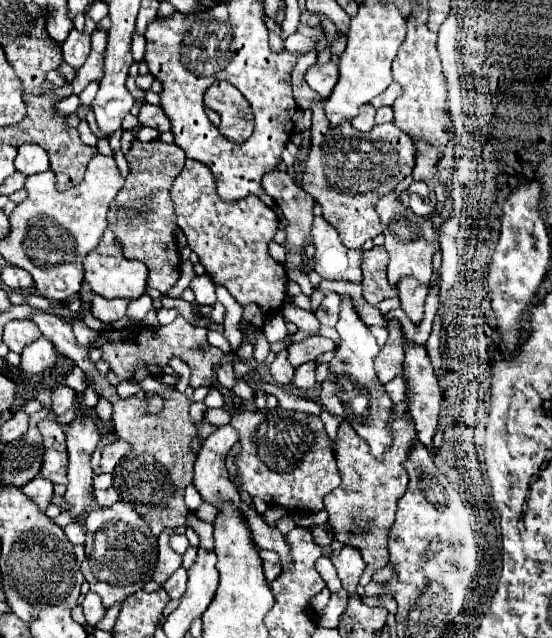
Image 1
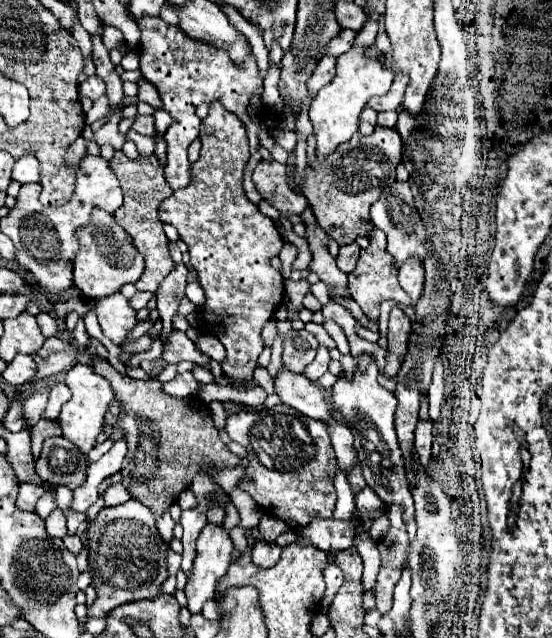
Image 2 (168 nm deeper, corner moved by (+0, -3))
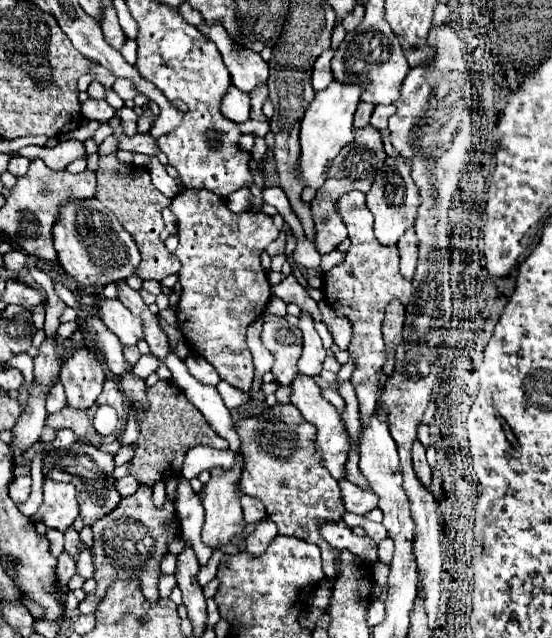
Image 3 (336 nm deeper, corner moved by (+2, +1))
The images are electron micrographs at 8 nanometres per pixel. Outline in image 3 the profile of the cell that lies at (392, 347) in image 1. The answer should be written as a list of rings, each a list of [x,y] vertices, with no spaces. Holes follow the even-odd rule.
[[[392,300],[386,306],[386,318],[382,324],[382,334],[384,334],[384,344],[386,344],[386,354],[388,360],[384,364],[384,372],[390,374],[394,370],[395,347],[403,341],[403,328],[405,324],[406,308],[400,300]]]

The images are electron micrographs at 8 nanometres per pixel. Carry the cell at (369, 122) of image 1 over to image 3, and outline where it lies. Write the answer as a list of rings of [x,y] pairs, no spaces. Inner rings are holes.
[[[360,102],[358,104],[358,110],[354,114],[354,128],[364,128],[368,126],[368,120],[372,116],[372,110],[374,110],[374,104],[368,104],[368,102]]]

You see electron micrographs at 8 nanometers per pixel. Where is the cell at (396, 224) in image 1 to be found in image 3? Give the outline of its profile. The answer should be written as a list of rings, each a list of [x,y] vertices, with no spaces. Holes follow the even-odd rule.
[[[386,156],[384,168],[378,172],[378,176],[374,176],[374,184],[372,184],[370,192],[366,194],[366,206],[374,216],[374,234],[376,234],[378,242],[384,246],[394,246],[398,242],[398,238],[406,232],[406,228],[410,228],[414,224],[416,212],[420,206],[418,188],[414,186],[414,182],[410,178],[408,160],[404,160],[402,156],[398,156],[398,158]]]

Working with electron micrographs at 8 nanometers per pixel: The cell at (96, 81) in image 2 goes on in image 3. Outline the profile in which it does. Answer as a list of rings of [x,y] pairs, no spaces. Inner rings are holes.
[[[86,100],[82,104],[82,114],[88,118],[88,120],[96,120],[100,124],[106,124],[112,116],[114,116],[114,108],[106,102],[106,100]]]

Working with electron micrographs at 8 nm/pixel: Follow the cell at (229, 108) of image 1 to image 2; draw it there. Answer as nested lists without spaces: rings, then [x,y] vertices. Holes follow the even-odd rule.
[[[216,100],[210,104],[208,116],[202,120],[200,138],[202,138],[200,158],[190,166],[190,184],[186,188],[174,190],[172,196],[164,200],[164,204],[160,204],[158,214],[160,220],[164,224],[172,224],[178,230],[180,238],[188,244],[190,266],[198,272],[200,284],[206,292],[204,312],[212,310],[218,312],[222,318],[232,318],[230,322],[222,322],[220,326],[204,326],[204,330],[216,336],[226,348],[226,360],[222,362],[224,374],[230,376],[236,384],[246,384],[252,380],[258,356],[264,350],[260,332],[284,302],[286,294],[284,278],[280,270],[274,270],[270,266],[270,260],[280,254],[284,240],[280,238],[278,226],[268,216],[264,216],[256,204],[252,204],[246,198],[246,192],[242,188],[242,176],[250,156],[244,122],[234,112],[228,112],[224,104]]]

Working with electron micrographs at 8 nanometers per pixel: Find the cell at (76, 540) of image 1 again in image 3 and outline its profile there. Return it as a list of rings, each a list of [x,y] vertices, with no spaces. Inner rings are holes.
[[[66,552],[60,554],[58,558],[58,564],[56,564],[56,576],[58,576],[58,586],[64,588],[68,584],[68,580],[76,574],[76,564],[74,564],[74,558],[68,556]]]

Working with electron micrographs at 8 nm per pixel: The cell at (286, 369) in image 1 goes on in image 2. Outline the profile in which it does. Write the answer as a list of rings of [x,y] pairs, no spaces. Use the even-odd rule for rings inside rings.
[[[280,368],[278,376],[274,376],[274,392],[280,400],[294,410],[310,416],[314,420],[326,422],[332,416],[332,408],[324,398],[318,384],[310,382],[304,374],[288,372],[288,368]]]

